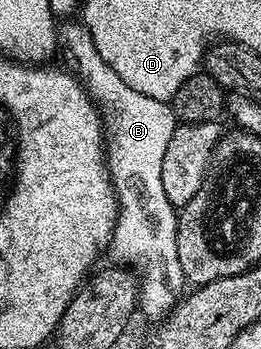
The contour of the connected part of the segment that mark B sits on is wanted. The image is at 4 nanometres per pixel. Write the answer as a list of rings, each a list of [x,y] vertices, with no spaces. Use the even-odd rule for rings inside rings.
[[[64,20],[57,27],[59,47],[63,51],[70,50],[70,58],[74,61],[73,73],[84,83],[86,91],[94,99],[95,106],[104,112],[104,122],[108,127],[110,182],[114,185],[114,197],[118,199],[118,219],[114,225],[114,235],[110,237],[109,253],[114,253],[115,263],[140,271],[138,305],[141,313],[146,313],[148,317],[154,318],[153,320],[165,319],[178,305],[183,293],[182,286],[184,287],[180,256],[176,256],[179,211],[168,200],[168,196],[164,196],[164,183],[160,181],[164,151],[168,148],[168,140],[172,140],[176,125],[174,107],[170,102],[152,100],[152,96],[143,96],[140,92],[128,88],[128,84],[124,84],[124,80],[120,80],[120,76],[116,76],[116,72],[112,72],[112,68],[104,64],[104,56],[100,56],[100,52],[96,52],[96,44],[92,44],[92,32],[88,32],[88,28],[80,20]]]

